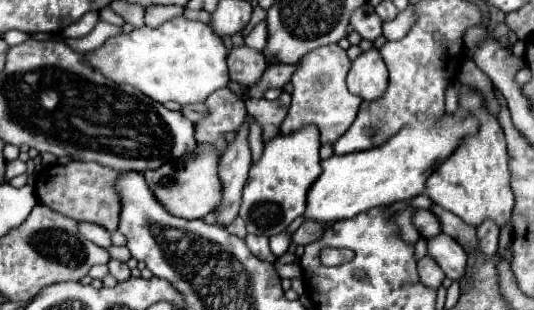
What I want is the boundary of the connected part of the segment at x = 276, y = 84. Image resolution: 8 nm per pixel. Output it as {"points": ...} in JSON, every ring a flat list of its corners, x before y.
{"points":[[271,64,268,65,267,69,263,73,259,82,248,90,250,98,263,98,263,94,269,88,282,89,285,84,290,82,291,77,297,65,286,65,286,64]]}

